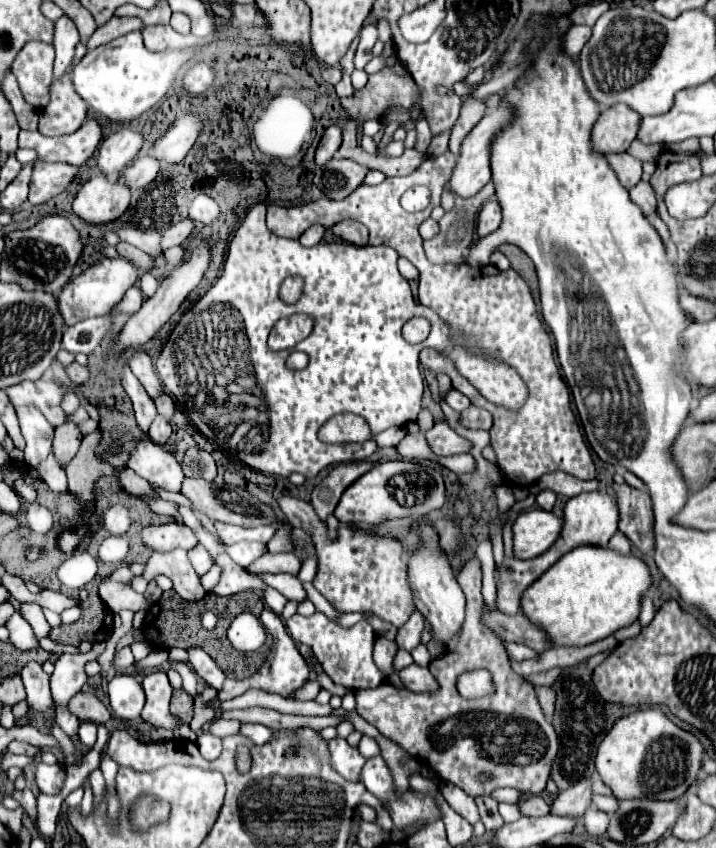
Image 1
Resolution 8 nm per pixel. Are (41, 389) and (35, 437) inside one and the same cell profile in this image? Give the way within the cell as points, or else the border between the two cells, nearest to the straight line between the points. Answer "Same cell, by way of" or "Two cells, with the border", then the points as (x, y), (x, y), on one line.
Two cells, with the border (16, 408), (27, 405), (37, 408), (55, 429)

